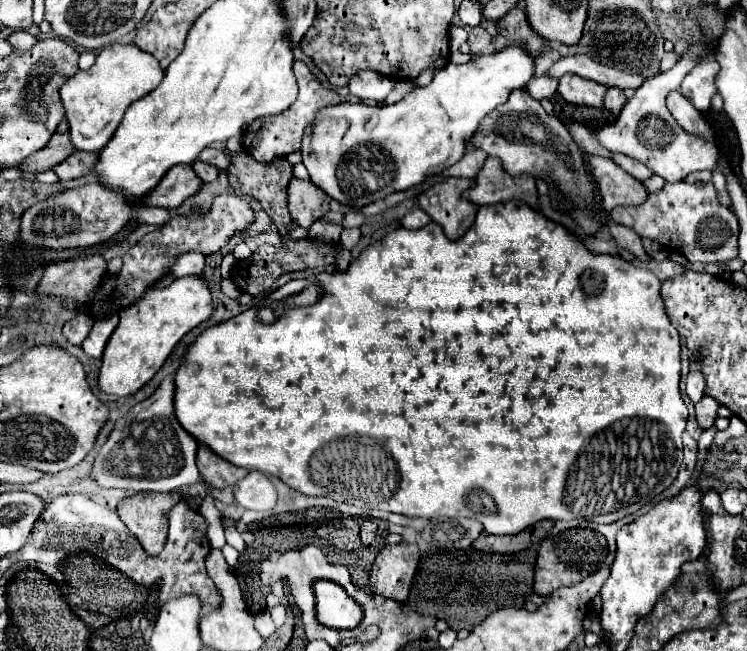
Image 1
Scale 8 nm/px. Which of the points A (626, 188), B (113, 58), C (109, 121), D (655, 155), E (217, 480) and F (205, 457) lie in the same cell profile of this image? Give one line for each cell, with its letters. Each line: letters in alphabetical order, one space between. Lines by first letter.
A
B C
D
E F

